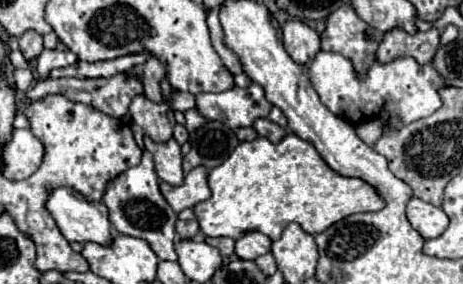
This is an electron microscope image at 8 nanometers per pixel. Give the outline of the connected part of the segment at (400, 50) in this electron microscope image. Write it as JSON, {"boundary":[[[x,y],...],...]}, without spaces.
{"boundary":[[[401,29],[387,31],[379,49],[377,49],[377,61],[379,63],[391,63],[399,57],[413,57],[419,61],[419,65],[429,63],[439,47],[439,31],[419,31],[415,35],[407,35]]]}

